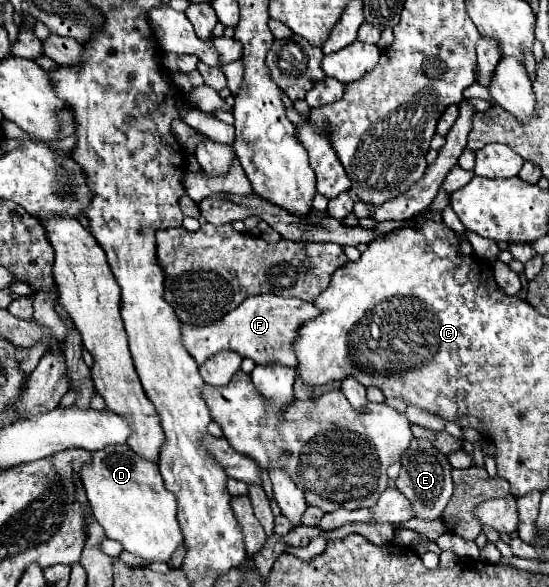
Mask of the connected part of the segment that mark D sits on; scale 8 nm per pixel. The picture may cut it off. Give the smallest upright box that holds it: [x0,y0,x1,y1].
[79,443,183,563]

